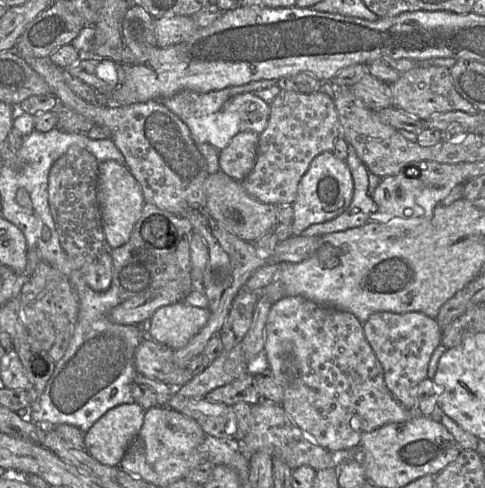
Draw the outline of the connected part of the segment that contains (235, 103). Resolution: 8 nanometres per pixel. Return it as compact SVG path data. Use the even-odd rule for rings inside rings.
M242 93L226 101L223 110L238 113L239 131L252 131L260 135L268 122L270 104L253 93Z

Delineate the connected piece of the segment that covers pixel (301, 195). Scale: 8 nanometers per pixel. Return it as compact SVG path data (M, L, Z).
M329 151L317 155L301 178L296 199L292 204L293 236L301 236L310 225L332 220L343 213L351 203L353 190L353 178L346 161L338 159Z

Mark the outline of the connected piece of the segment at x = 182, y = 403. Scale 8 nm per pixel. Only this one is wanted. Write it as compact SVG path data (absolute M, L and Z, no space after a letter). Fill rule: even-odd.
M171 396L169 401L164 406L157 406L157 407L168 407L171 408L189 418L192 418L197 421L197 423L201 426L204 430L206 435L212 435L216 438L219 438L224 441L232 442L235 441L235 434L237 431L237 421L233 409L231 406L228 406L222 402L214 402L203 398L178 398L177 396Z

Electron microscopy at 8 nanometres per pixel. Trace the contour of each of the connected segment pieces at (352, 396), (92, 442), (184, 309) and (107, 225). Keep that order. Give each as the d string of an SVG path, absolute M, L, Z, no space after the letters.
M284 296L271 305L266 321L264 357L283 389L281 407L305 435L334 453L351 453L362 436L389 423L401 423L419 414L400 404L387 388L382 365L365 338L363 323L352 313L319 305L302 296Z
M136 402L108 410L85 432L86 451L104 465L119 466L143 425L145 411Z
M177 302L159 308L148 320L146 337L176 350L199 333L210 317L208 309Z
M114 160L99 163L97 199L103 231L109 246L118 248L128 242L140 212L145 204L140 184L125 164Z

